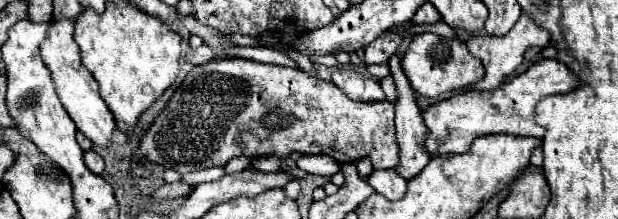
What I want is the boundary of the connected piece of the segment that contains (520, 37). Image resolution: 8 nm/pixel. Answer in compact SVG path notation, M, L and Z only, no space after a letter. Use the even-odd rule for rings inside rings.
M520 17L514 25L514 29L510 29L510 33L502 35L502 37L494 37L494 35L476 35L468 41L468 49L472 51L472 55L476 55L486 69L486 75L482 81L476 83L478 91L490 91L494 87L498 87L524 59L526 49L530 47L546 47L550 43L550 35L544 29L538 29L538 25L534 21L530 21L528 17Z

